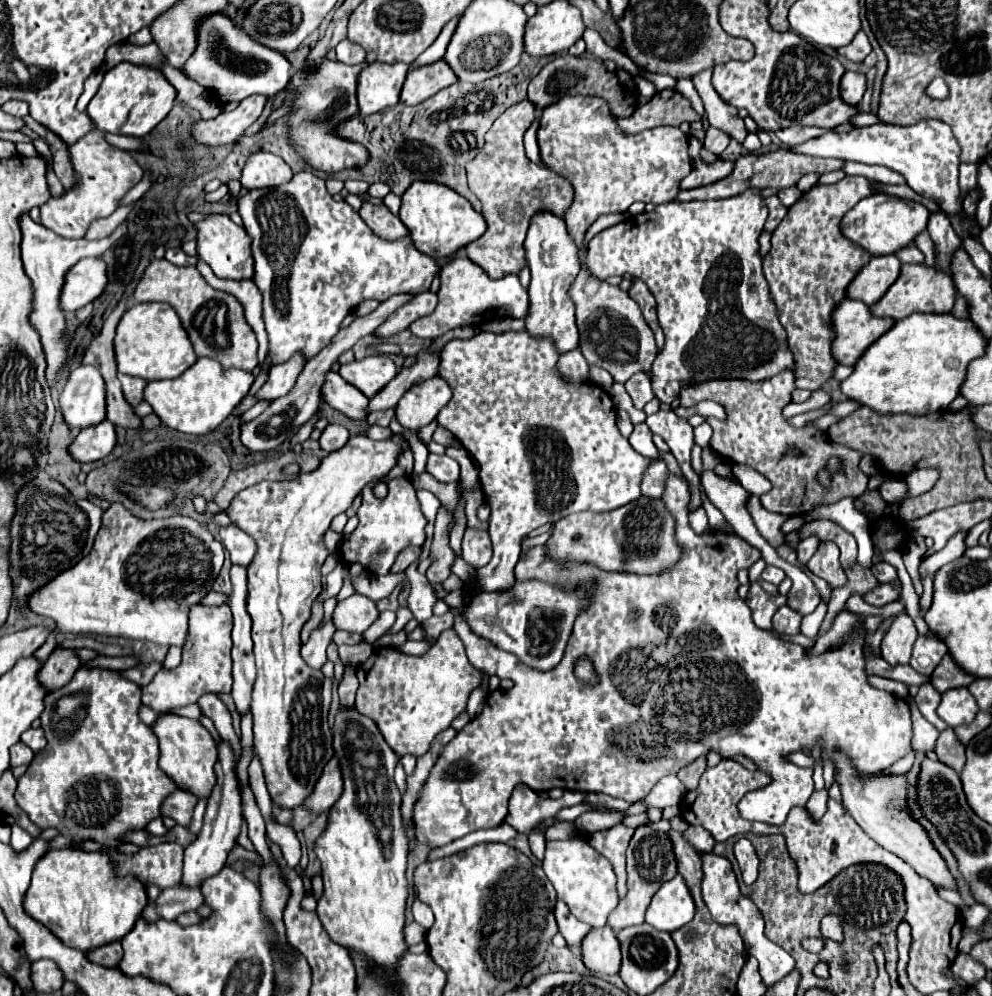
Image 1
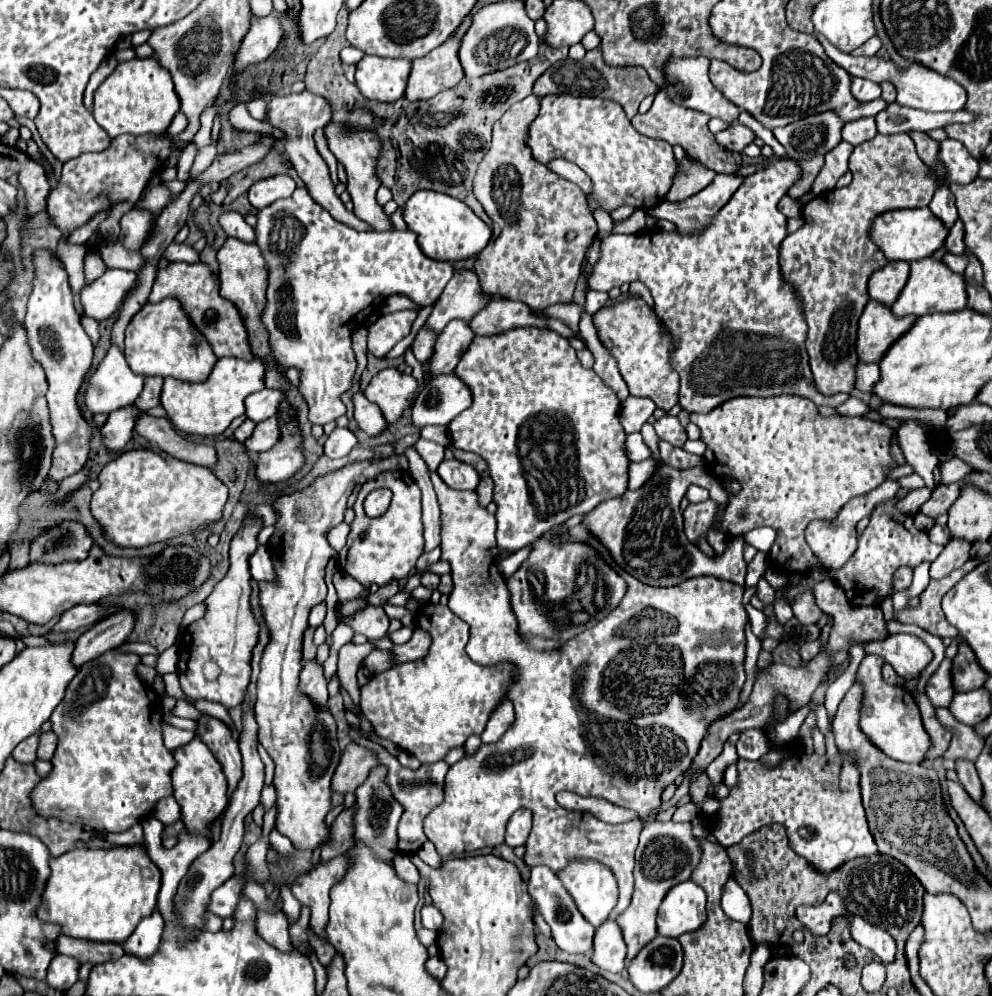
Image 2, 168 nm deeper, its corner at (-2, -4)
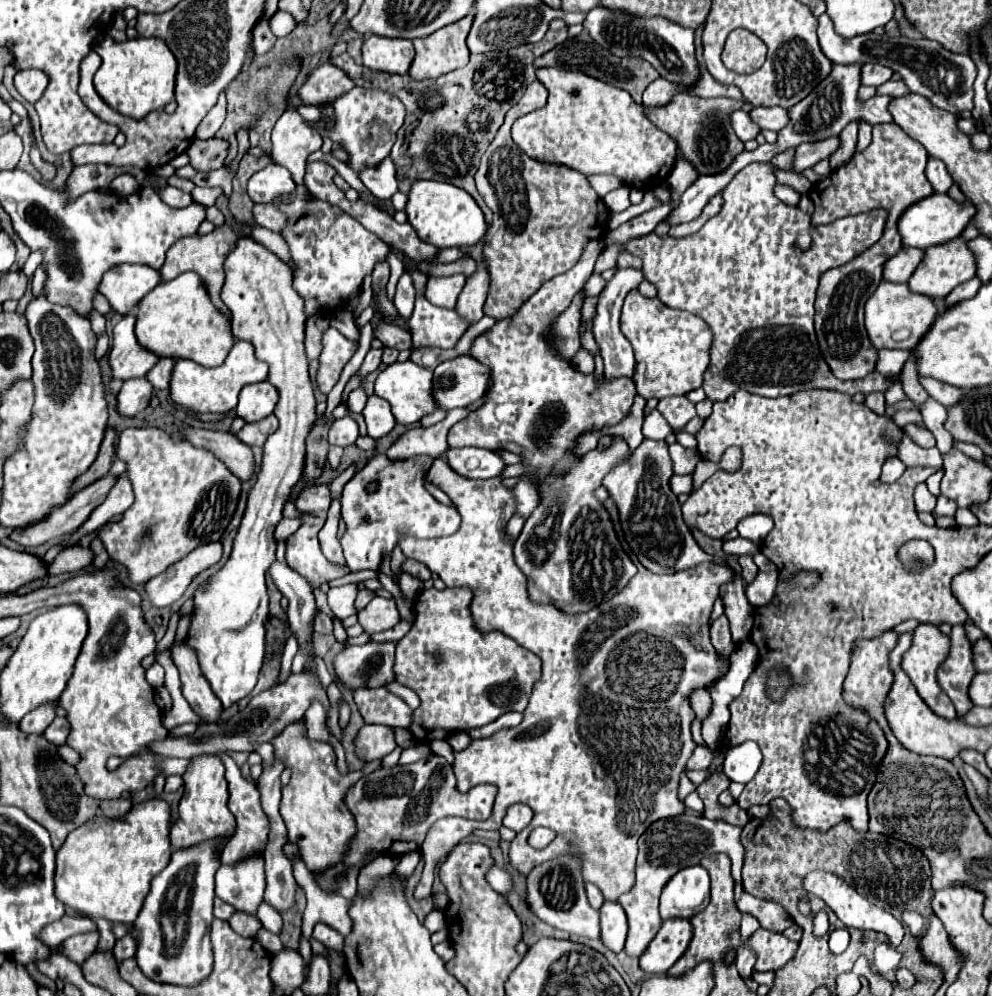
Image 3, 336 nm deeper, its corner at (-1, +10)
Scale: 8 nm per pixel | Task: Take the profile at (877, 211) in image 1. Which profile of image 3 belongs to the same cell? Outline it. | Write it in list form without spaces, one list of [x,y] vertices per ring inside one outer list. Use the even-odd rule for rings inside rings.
[[[931,194],[923,198],[923,202],[917,202],[915,206],[907,208],[907,212],[899,218],[899,234],[903,236],[905,246],[925,250],[957,238],[973,216],[975,216],[975,206],[971,204],[971,200],[955,202],[949,194]]]

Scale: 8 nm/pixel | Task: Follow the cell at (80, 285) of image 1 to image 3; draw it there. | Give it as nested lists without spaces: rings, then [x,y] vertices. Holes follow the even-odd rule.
[[[119,264],[101,280],[101,294],[119,314],[129,314],[139,300],[161,282],[159,270],[145,264]]]

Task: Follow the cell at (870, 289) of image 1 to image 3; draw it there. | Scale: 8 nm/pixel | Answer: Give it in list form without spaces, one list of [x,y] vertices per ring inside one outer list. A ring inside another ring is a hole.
[[[901,248],[899,254],[887,260],[883,268],[883,278],[889,282],[907,282],[915,268],[921,264],[925,256],[925,250],[911,250],[911,248]]]

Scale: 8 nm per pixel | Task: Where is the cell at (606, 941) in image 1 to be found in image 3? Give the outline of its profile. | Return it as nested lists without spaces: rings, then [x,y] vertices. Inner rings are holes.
[[[605,902],[601,912],[601,940],[613,950],[621,952],[627,938],[627,916],[619,902]]]

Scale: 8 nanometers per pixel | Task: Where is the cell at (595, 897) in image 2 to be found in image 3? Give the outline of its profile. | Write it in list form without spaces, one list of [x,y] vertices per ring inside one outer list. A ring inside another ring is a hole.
[[[587,884],[587,896],[589,896],[589,902],[591,902],[591,906],[593,906],[595,910],[599,910],[601,904],[605,902],[601,890],[599,890],[595,884]]]

